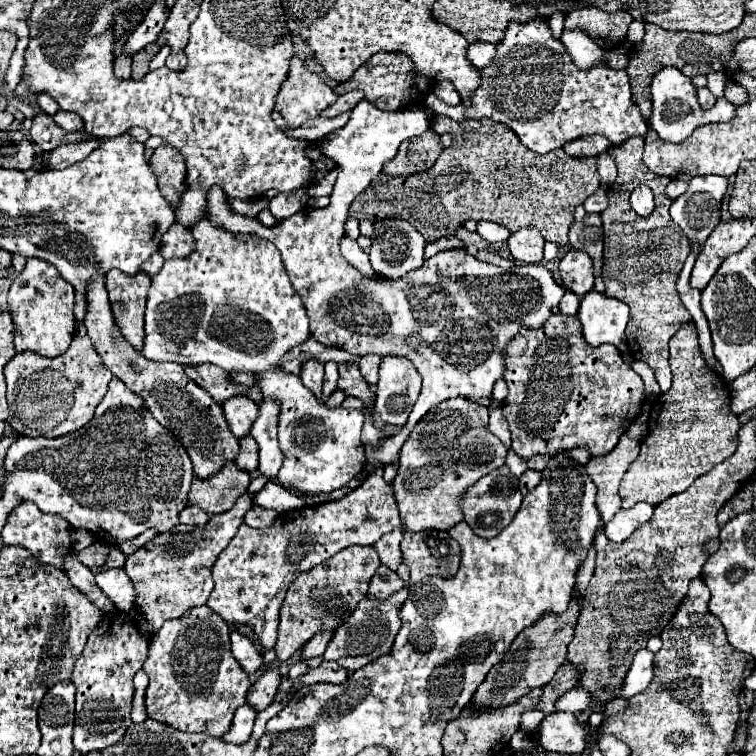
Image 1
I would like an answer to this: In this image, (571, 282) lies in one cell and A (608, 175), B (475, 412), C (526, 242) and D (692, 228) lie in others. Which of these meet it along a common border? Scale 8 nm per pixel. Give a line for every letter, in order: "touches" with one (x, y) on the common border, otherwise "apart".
A: apart
B: apart
C: apart
D: apart

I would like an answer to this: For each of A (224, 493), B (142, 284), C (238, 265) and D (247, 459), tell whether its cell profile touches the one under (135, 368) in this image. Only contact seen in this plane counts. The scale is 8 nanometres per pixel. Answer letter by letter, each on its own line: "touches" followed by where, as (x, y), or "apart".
A: touches (215, 472)
B: touches (114, 321)
C: touches (161, 361)
D: touches (239, 449)

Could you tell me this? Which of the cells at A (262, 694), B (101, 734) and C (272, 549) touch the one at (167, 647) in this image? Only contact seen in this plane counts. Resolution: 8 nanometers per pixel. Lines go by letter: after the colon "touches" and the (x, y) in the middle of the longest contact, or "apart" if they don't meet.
A: touches (246, 694)
B: touches (147, 652)
C: touches (217, 614)

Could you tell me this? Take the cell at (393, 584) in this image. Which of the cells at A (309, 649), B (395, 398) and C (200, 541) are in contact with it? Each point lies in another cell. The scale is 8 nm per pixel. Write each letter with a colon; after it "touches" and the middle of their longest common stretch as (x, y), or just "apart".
A: apart
B: apart
C: apart

